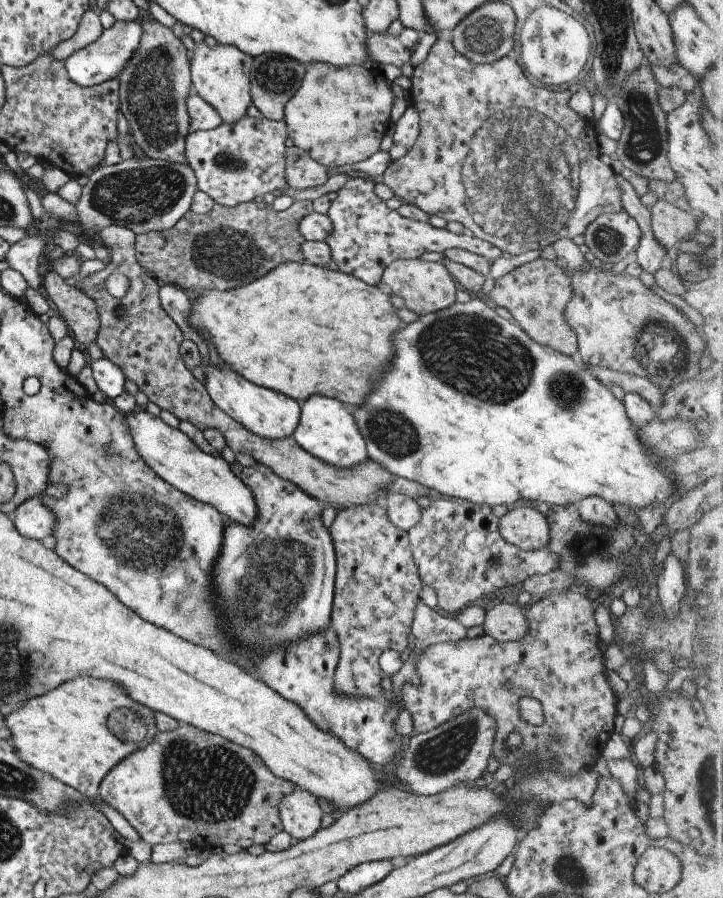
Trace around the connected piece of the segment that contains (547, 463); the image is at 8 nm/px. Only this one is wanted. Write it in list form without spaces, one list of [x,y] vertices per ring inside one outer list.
[[[471,298],[465,303],[455,303],[437,312],[419,315],[419,318],[411,324],[401,325],[399,330],[391,334],[393,344],[393,358],[391,368],[381,372],[377,380],[371,384],[371,392],[365,396],[363,404],[350,408],[351,416],[355,420],[355,426],[363,437],[368,458],[383,466],[387,472],[395,477],[407,479],[412,483],[419,483],[426,487],[433,495],[453,497],[466,500],[471,504],[487,505],[491,508],[495,505],[508,505],[510,507],[539,500],[552,506],[574,505],[583,498],[596,496],[607,504],[619,503],[630,509],[649,508],[655,504],[661,504],[677,492],[673,471],[670,471],[663,463],[665,457],[661,451],[647,452],[639,438],[637,438],[637,426],[633,426],[625,414],[623,402],[615,398],[608,387],[603,386],[590,366],[583,365],[574,356],[567,356],[552,348],[537,344],[509,320],[498,317],[493,309],[487,307],[485,302],[478,298]]]

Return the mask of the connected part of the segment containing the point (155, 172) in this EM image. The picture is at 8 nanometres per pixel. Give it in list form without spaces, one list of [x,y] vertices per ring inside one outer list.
[[[147,157],[122,160],[113,166],[99,164],[87,174],[81,185],[79,200],[73,208],[77,214],[75,222],[82,229],[115,225],[128,228],[135,235],[171,228],[190,210],[196,191],[196,180],[190,166]]]

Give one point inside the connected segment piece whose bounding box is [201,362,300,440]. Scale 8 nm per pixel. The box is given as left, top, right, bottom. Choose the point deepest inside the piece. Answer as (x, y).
(266, 413)

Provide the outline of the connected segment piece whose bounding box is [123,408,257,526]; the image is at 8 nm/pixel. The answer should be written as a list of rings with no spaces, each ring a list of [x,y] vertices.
[[[144,408],[135,413],[126,413],[123,420],[131,432],[133,448],[139,458],[169,486],[212,506],[223,518],[231,522],[249,526],[255,520],[257,509],[251,490],[241,484],[241,480],[231,472],[228,463],[221,456],[208,455],[199,450],[178,428],[169,427]]]

